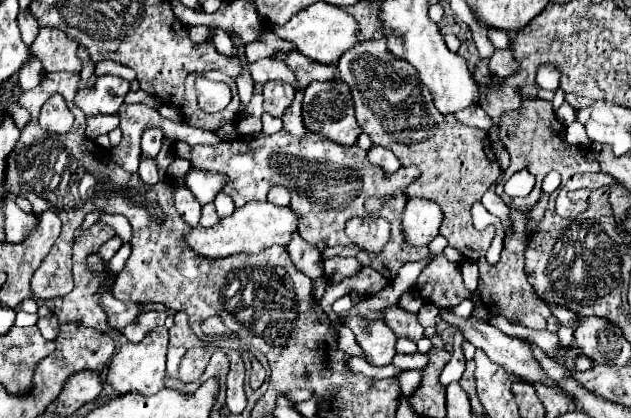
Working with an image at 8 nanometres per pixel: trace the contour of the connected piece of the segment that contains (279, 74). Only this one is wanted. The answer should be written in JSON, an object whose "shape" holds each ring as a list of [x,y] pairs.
{"shape":[[[262,58],[250,64],[250,74],[254,84],[264,84],[268,80],[284,80],[288,84],[292,84],[296,88],[296,80],[294,74],[280,62],[272,60],[272,58]]]}

